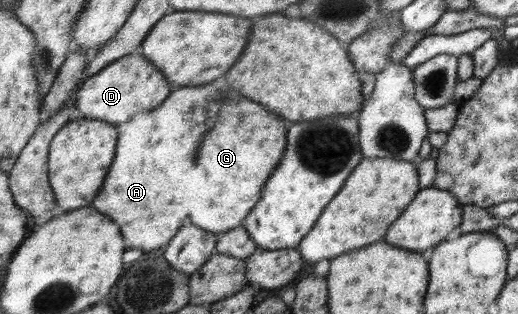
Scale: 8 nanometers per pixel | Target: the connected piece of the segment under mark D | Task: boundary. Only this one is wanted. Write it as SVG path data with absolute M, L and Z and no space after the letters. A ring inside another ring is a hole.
M132 54L117 59L96 74L85 79L77 93L77 109L84 117L112 121L116 125L126 123L140 111L152 111L170 97L170 83L166 77L142 54Z

